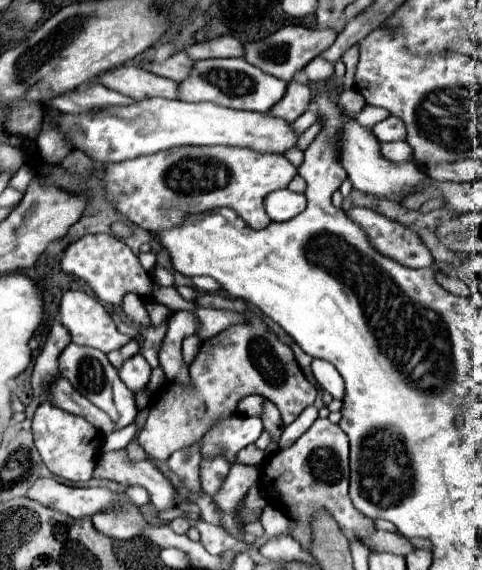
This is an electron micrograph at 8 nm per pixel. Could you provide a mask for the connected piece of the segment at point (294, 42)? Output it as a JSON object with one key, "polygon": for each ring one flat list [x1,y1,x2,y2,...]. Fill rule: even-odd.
{"polygon":[[286,26,278,32,274,32,272,36,260,40,260,42,250,42,244,46,246,54,244,58,252,64,252,66,258,66,260,70,284,80,284,82,290,82,294,78,294,74,298,70,302,70,308,62,312,62,316,56,320,56,320,52,328,50,332,46,332,42,336,40,336,32,334,30,310,30,310,28,304,28,304,26]]}

